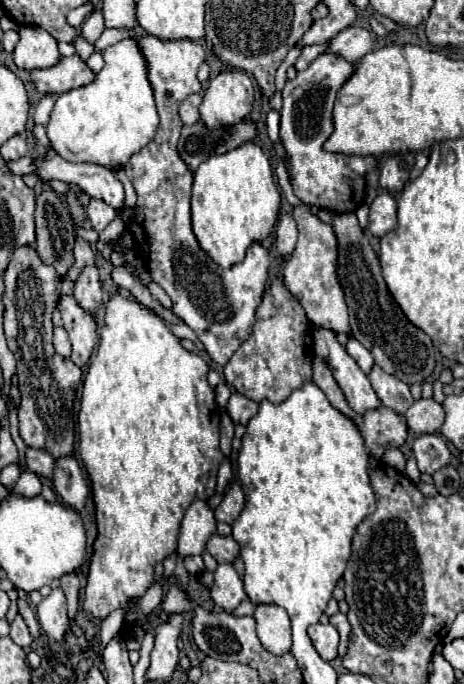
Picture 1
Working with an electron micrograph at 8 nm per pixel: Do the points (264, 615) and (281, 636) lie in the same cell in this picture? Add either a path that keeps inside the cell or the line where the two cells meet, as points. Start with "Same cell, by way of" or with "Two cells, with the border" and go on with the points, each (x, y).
Same cell, by way of (273, 626)

